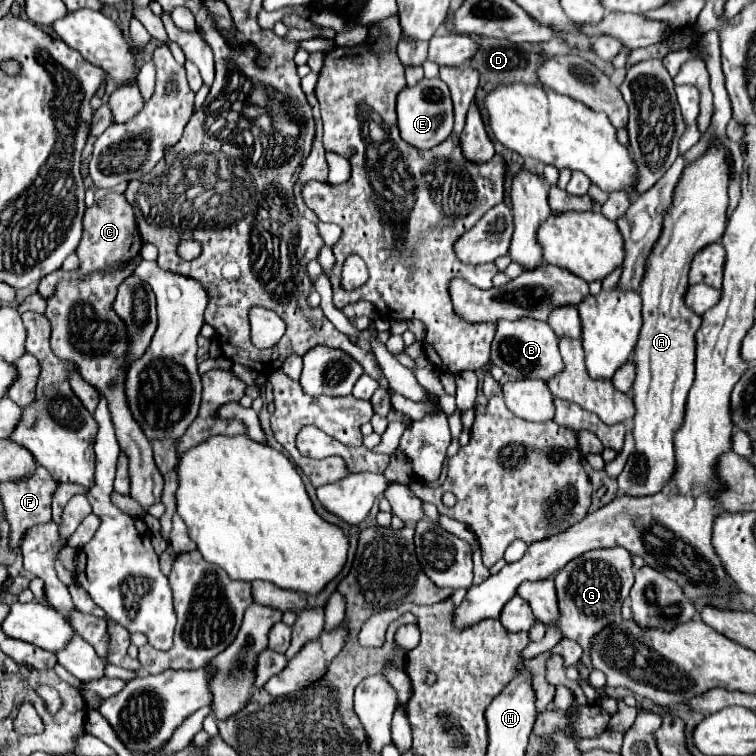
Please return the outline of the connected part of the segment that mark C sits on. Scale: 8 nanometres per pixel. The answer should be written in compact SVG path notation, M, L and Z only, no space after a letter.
M110 192L104 198L100 198L94 206L90 206L84 214L84 234L82 234L82 242L76 250L76 254L80 258L80 268L74 272L56 270L56 272L48 274L40 282L38 292L44 298L50 298L50 296L54 296L54 286L60 280L80 280L80 278L90 276L92 272L112 272L112 270L116 270L116 264L128 264L130 260L134 260L140 254L140 248L142 248L142 238L136 230L132 206L126 202L126 198L122 194Z

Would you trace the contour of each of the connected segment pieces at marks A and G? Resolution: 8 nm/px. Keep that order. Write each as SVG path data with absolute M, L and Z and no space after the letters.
M714 144L706 150L704 156L700 156L696 162L690 164L690 168L684 170L684 176L676 186L676 198L664 218L662 236L646 262L646 274L640 288L640 296L644 302L644 326L640 330L640 340L634 350L636 380L632 386L636 404L636 448L630 454L622 474L618 476L620 494L656 494L674 474L676 460L672 436L682 424L686 396L694 382L694 334L702 322L702 318L684 304L684 292L688 288L688 270L694 254L704 246L720 240L726 230L728 182L728 154L720 144Z
M604 548L604 550L590 550L574 560L570 560L558 574L556 574L556 594L558 594L558 608L560 618L546 624L546 636L540 642L532 642L524 654L528 658L552 650L562 636L574 638L588 650L592 636L600 632L604 626L620 620L620 608L630 594L634 584L634 570L632 570L632 554L626 548Z

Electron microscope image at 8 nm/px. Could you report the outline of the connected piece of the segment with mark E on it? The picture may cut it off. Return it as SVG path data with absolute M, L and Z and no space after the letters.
M424 78L414 88L404 88L398 94L396 102L398 112L398 128L404 142L412 144L418 150L430 150L438 146L442 140L446 140L454 126L454 108L450 100L450 90L440 78Z

